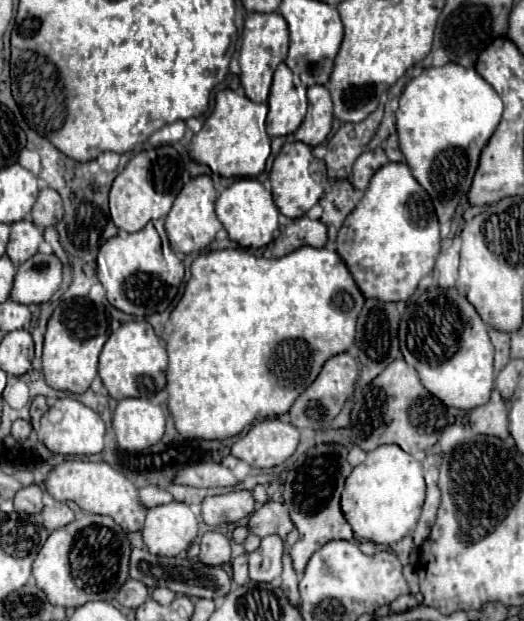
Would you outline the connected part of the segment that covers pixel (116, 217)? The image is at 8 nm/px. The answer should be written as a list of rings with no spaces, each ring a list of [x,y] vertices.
[[[157,146],[133,156],[131,162],[125,166],[125,170],[117,174],[117,178],[113,180],[113,186],[109,192],[111,220],[122,230],[119,234],[135,234],[149,222],[155,226],[158,220],[157,234],[161,238],[161,254],[165,258],[167,272],[171,272],[173,276],[183,276],[185,266],[170,247],[165,230],[165,217],[169,214],[181,188],[183,188],[183,160],[179,152],[173,146]]]

